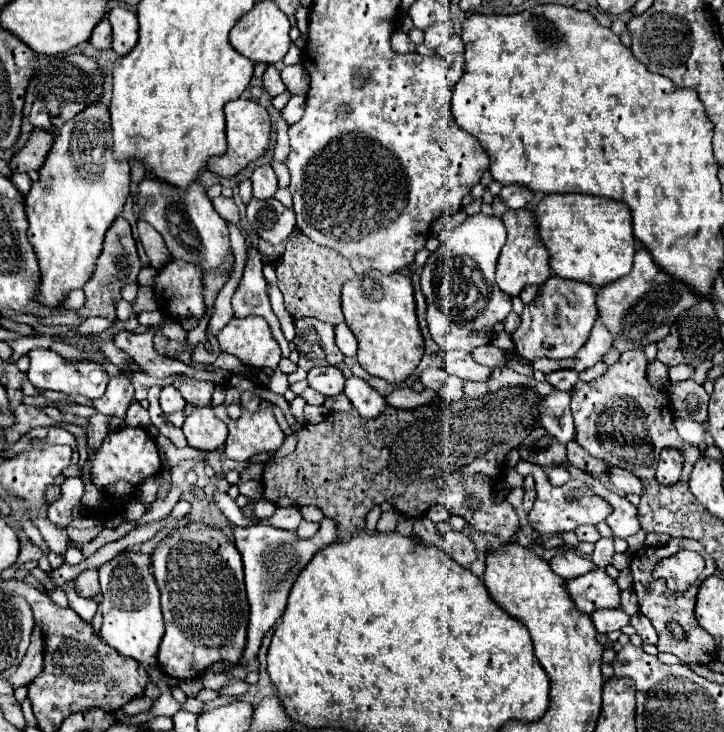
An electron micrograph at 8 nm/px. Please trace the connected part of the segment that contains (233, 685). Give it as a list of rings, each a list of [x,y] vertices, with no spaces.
[[[230,681],[228,685],[224,685],[218,693],[220,695],[242,695],[242,693],[246,693],[248,691],[248,683],[244,683],[244,681]]]

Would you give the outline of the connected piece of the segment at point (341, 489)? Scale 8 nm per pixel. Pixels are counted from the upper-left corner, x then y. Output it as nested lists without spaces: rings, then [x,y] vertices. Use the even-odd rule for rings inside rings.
[[[514,385],[514,387],[502,387],[500,391],[482,395],[482,397],[478,397],[478,399],[462,397],[462,399],[454,401],[454,405],[452,405],[452,401],[448,401],[448,399],[440,399],[440,401],[422,405],[422,407],[418,407],[418,409],[394,409],[394,407],[388,405],[388,407],[380,413],[380,417],[376,417],[376,419],[364,419],[364,417],[360,417],[354,409],[348,411],[348,413],[338,413],[338,411],[334,411],[334,413],[330,413],[330,415],[328,415],[322,423],[318,423],[318,425],[302,425],[302,429],[296,431],[298,443],[296,443],[296,449],[294,449],[290,455],[286,455],[286,457],[272,457],[270,461],[264,463],[264,473],[262,473],[264,499],[268,499],[270,503],[274,503],[274,505],[278,505],[278,507],[288,507],[288,505],[296,505],[296,507],[316,505],[318,509],[322,509],[322,513],[324,513],[326,517],[336,519],[338,539],[340,539],[340,541],[348,541],[348,539],[352,539],[354,535],[362,533],[362,531],[366,529],[366,515],[368,515],[368,511],[370,511],[374,505],[388,501],[388,503],[392,503],[402,515],[406,515],[406,517],[410,515],[412,519],[422,517],[432,505],[438,505],[438,503],[446,505],[454,515],[458,515],[460,509],[462,509],[462,515],[460,515],[460,517],[464,517],[470,527],[474,527],[476,531],[482,531],[482,533],[494,533],[494,535],[500,537],[502,543],[512,543],[512,541],[514,541],[514,533],[516,533],[516,529],[518,529],[518,515],[516,515],[516,511],[512,509],[512,505],[506,503],[506,501],[500,503],[500,505],[492,503],[492,493],[494,493],[494,487],[496,487],[498,481],[500,481],[502,463],[506,461],[508,451],[514,449],[514,447],[520,447],[520,445],[524,443],[524,439],[528,437],[528,433],[534,429],[534,423],[538,425],[538,421],[540,421],[540,407],[538,407],[538,403],[540,403],[540,399],[542,399],[542,397],[536,393],[536,389],[526,387],[526,385]],[[468,497],[474,497],[474,499],[480,501],[478,509],[468,509],[468,507],[466,507]]]

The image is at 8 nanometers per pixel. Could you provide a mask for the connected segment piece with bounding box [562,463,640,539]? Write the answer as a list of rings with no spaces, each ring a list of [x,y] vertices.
[[[564,463],[562,467],[566,467],[566,469],[572,473],[572,479],[580,479],[580,481],[584,481],[584,483],[590,483],[592,491],[604,493],[604,497],[610,501],[610,505],[614,507],[614,511],[612,511],[612,515],[606,519],[606,523],[612,527],[614,537],[626,539],[626,537],[634,535],[636,531],[640,531],[638,511],[636,511],[636,507],[634,507],[628,499],[624,499],[624,497],[620,497],[620,495],[608,491],[600,481],[592,479],[588,473],[584,473],[584,471],[580,471],[580,469],[568,465],[568,463]]]

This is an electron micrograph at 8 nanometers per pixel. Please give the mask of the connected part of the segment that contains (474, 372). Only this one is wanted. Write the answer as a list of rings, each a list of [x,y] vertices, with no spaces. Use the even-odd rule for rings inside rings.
[[[448,351],[444,359],[444,369],[450,375],[456,375],[460,379],[470,379],[470,381],[484,381],[490,377],[490,369],[478,365],[470,353],[466,351]]]

